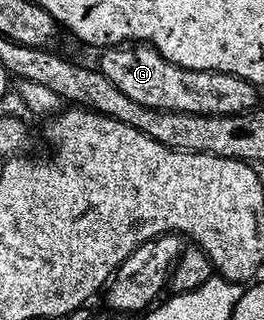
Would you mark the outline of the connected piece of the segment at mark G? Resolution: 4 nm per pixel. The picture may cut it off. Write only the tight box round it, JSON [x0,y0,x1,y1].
[97,41,223,115]

